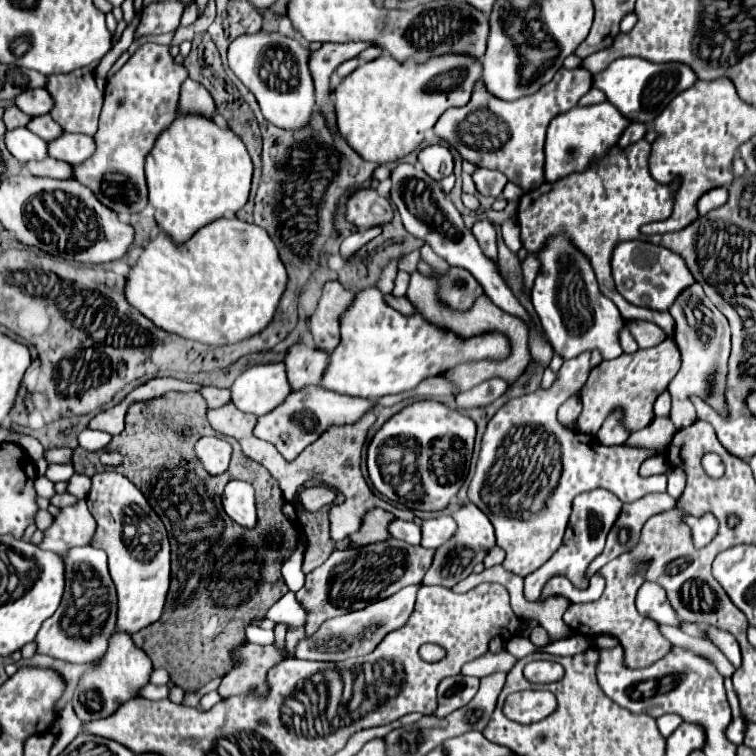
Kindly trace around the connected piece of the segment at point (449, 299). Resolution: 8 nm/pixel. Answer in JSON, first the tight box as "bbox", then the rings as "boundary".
{"bbox":[436,267,484,311],"boundary":[[[450,267],[446,273],[442,273],[442,279],[436,281],[438,299],[454,311],[468,311],[484,293],[482,285],[462,267]]]}

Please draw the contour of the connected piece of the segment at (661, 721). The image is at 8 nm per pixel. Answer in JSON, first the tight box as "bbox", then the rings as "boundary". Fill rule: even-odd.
{"bbox":[656,715,682,737],"boundary":[[[662,715],[656,719],[656,725],[658,725],[658,731],[662,733],[662,737],[668,737],[680,723],[682,723],[682,719],[678,719],[676,715]]]}

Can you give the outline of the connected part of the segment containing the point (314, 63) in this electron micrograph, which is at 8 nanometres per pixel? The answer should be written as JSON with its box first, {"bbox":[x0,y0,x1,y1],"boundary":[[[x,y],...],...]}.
{"bbox":[310,41,372,121],"boundary":[[[358,41],[358,43],[326,43],[310,57],[310,71],[316,85],[316,105],[324,113],[326,119],[336,121],[334,115],[334,101],[330,97],[330,75],[336,71],[338,65],[344,61],[360,55],[364,49],[368,49],[372,43]]]}

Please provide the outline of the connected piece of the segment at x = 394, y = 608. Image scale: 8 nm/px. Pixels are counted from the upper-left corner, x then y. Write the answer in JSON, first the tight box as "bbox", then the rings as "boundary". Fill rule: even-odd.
{"bbox":[294,584,421,661],"boundary":[[[421,584],[410,585],[392,595],[370,603],[368,607],[360,611],[352,611],[340,617],[332,617],[312,637],[304,637],[298,641],[294,649],[294,657],[308,659],[308,661],[344,661],[348,657],[362,657],[374,651],[374,647],[394,629],[402,627],[406,619],[410,617],[412,605],[415,605],[416,595]]]}

